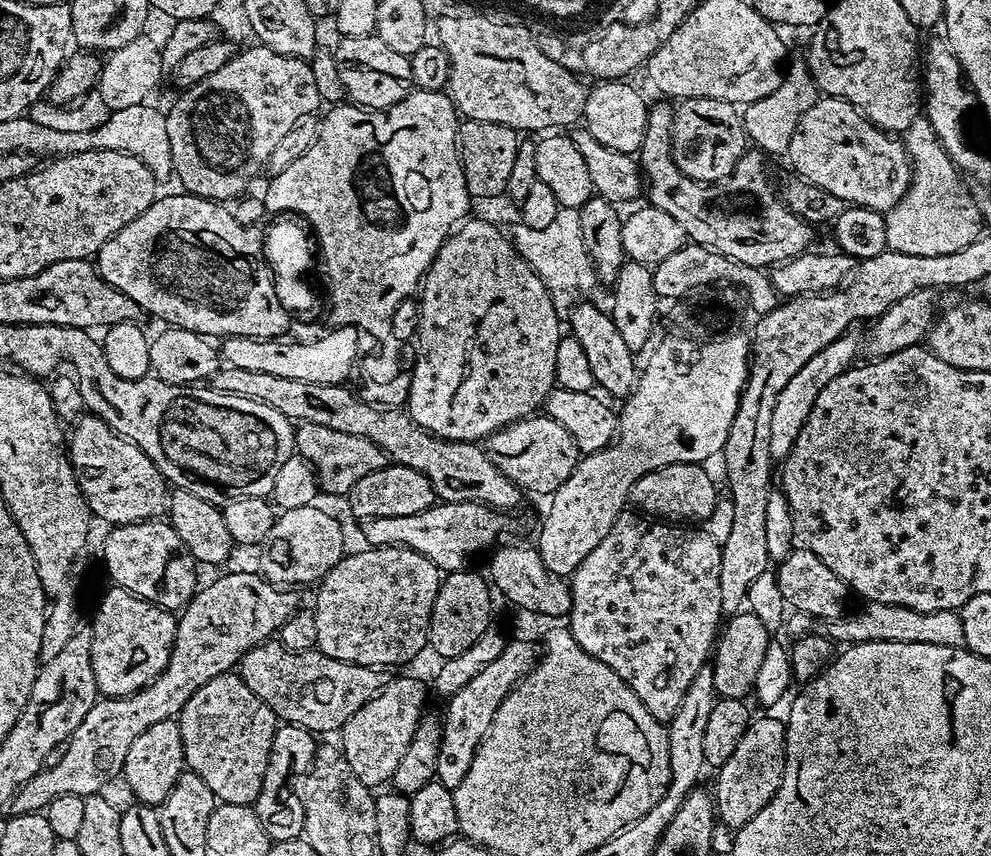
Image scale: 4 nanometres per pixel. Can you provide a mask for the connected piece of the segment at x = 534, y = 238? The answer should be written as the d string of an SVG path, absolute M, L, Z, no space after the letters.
M560 208L558 214L554 216L554 221L550 222L544 230L536 230L528 227L523 222L516 222L512 232L510 228L510 238L519 254L536 273L542 278L543 284L547 286L551 294L552 301L555 302L555 310L561 318L569 317L573 309L587 296L595 287L597 288L599 280L596 276L596 268L586 251L583 241L582 225L579 223L580 211L577 208Z

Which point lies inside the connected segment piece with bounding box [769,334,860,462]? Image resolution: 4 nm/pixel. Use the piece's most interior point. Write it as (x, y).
(797, 398)

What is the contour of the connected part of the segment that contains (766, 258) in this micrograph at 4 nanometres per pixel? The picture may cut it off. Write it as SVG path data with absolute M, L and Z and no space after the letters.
M664 104L658 105L657 108L655 105L649 111L646 134L638 153L638 163L646 181L646 196L648 192L647 203L651 207L666 210L670 218L675 218L691 243L713 248L718 254L726 254L751 268L767 269L771 265L781 264L784 260L792 260L813 247L813 229L807 221L787 207L779 191L776 193L772 176L768 173L768 164L764 161L764 152L745 151L734 171L726 179L716 180L713 184L682 174L672 157L672 113L673 109Z

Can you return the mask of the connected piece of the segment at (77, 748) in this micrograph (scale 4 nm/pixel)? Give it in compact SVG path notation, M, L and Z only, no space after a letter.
M256 570L228 572L213 584L205 588L203 585L179 613L172 656L162 674L129 696L97 699L65 744L62 762L34 774L34 778L14 794L7 811L12 816L43 812L54 798L62 798L62 794L83 797L99 794L106 782L116 780L123 773L126 754L138 734L150 730L157 722L179 717L186 702L190 702L193 694L202 690L206 682L229 675L250 649L265 644L279 633L280 627L301 607L296 592L299 591L271 584Z

